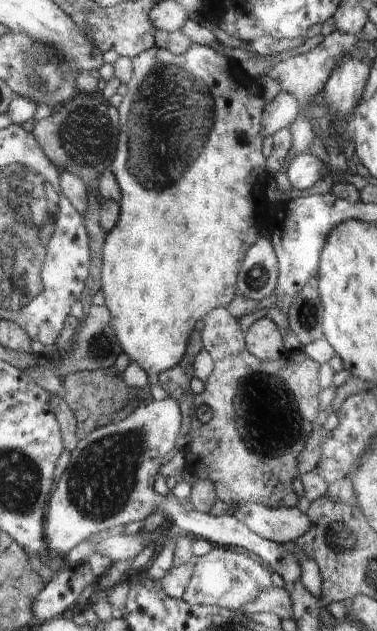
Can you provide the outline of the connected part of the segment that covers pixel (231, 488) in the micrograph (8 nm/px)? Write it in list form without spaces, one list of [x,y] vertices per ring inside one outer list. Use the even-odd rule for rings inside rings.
[[[224,307],[213,309],[208,316],[204,318],[204,329],[201,331],[201,340],[203,347],[210,353],[212,361],[214,362],[214,368],[210,376],[205,381],[205,389],[201,394],[194,396],[194,403],[192,404],[192,410],[196,410],[200,406],[207,406],[212,410],[212,418],[208,423],[200,423],[197,418],[192,417],[191,427],[189,430],[190,443],[186,452],[186,472],[187,475],[193,476],[195,479],[210,479],[215,485],[215,491],[217,493],[217,499],[223,501],[229,508],[233,509],[241,504],[256,503],[256,505],[263,505],[267,508],[294,508],[296,507],[296,501],[298,497],[294,495],[292,491],[292,481],[296,477],[296,469],[294,469],[294,463],[296,463],[296,457],[302,453],[304,449],[304,443],[312,431],[312,421],[316,419],[318,415],[318,393],[321,389],[318,386],[318,370],[320,364],[310,357],[305,355],[305,352],[301,349],[289,351],[287,355],[284,355],[282,359],[274,361],[260,361],[257,357],[254,357],[253,353],[246,347],[245,333],[239,328],[237,320],[230,315],[229,310]]]

